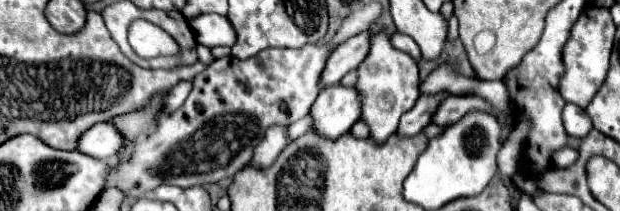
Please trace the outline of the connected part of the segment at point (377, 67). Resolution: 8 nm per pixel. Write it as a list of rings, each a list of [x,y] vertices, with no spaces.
[[[381,30],[373,34],[369,42],[369,54],[357,68],[355,88],[361,100],[361,120],[369,126],[369,138],[383,144],[391,134],[395,134],[401,114],[413,108],[419,98],[419,70],[417,62],[409,58],[409,54],[393,48],[389,32]]]

